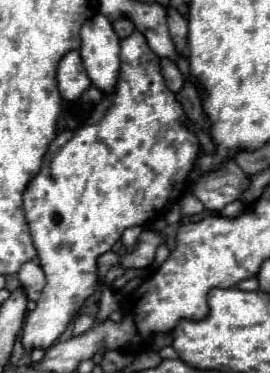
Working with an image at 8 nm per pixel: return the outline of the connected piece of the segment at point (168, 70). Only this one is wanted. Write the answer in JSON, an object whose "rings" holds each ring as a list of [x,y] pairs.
{"rings":[[[161,59],[159,65],[163,65],[161,73],[163,73],[165,81],[167,81],[167,87],[177,93],[183,87],[183,75],[181,75],[181,71],[177,69],[177,65],[171,59]]]}

